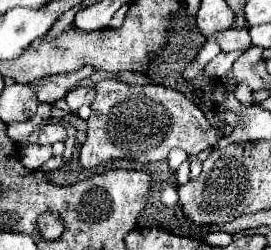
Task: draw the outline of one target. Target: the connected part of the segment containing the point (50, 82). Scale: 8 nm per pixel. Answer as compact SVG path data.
M83 67L75 73L67 73L67 75L55 75L55 77L45 77L37 83L33 83L37 87L37 99L39 103L57 103L59 99L63 99L73 87L79 85L81 79L91 77L97 69L93 67Z

